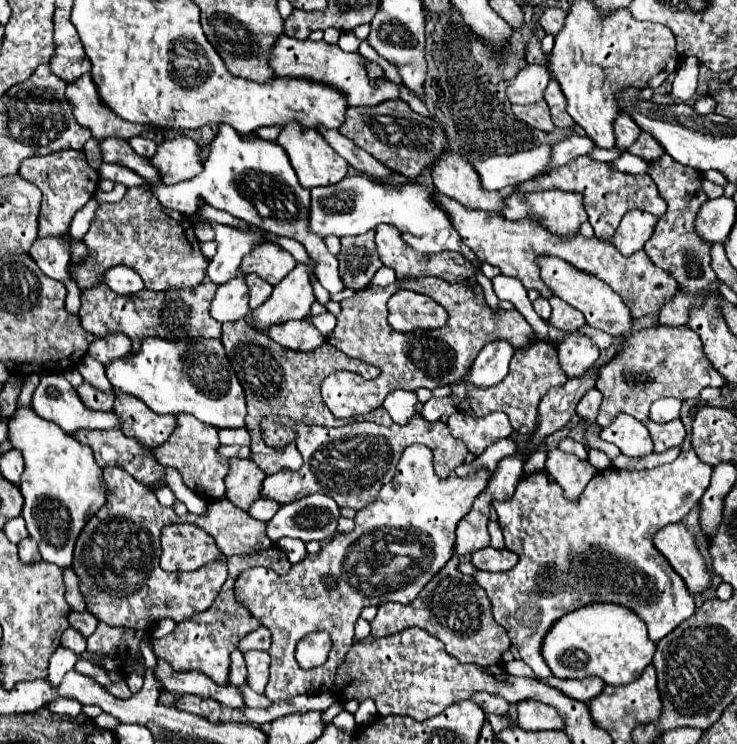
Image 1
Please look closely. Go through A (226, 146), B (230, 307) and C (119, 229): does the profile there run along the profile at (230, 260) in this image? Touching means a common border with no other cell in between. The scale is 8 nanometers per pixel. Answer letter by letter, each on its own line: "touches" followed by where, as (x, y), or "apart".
A: touches (195, 202)
B: touches (230, 279)
C: touches (206, 269)

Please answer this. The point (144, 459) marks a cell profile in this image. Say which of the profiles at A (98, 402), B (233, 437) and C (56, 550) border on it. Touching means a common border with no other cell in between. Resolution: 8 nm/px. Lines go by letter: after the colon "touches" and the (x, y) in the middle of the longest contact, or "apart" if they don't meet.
A: apart
B: apart
C: touches (90, 448)

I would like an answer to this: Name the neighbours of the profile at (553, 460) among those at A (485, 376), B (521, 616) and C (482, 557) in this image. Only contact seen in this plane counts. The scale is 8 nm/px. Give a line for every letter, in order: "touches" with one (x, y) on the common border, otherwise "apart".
A: apart
B: touches (582, 491)
C: apart

